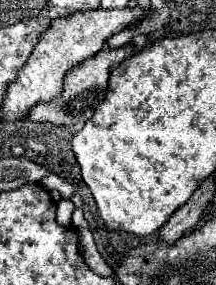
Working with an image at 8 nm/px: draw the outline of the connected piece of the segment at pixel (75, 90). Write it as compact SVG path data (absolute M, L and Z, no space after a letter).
M125 44L121 48L103 48L97 56L85 60L83 64L79 64L77 68L73 68L67 78L65 78L65 92L51 100L51 102L45 102L45 104L37 104L31 114L29 114L29 120L33 122L51 122L55 126L71 126L73 128L73 134L87 122L87 118L93 116L97 104L103 100L103 96L107 94L107 80L109 80L109 72L115 64L123 62L125 58L129 58L131 54L135 52L135 46L133 44Z

